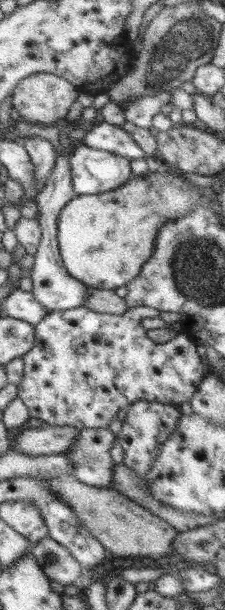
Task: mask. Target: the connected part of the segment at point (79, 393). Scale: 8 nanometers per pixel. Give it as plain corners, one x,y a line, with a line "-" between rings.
85,306
73,309
53,310
34,325
33,347
22,356
23,379
18,385
18,398
28,407
30,417
49,426
73,426
84,428
107,428
121,409
139,400
180,405
190,401
199,384
207,374
208,367
201,362
196,350
197,343
185,333
163,343
155,343
147,337
141,325
144,317
158,317
159,310
147,306
130,308
123,315
97,313

